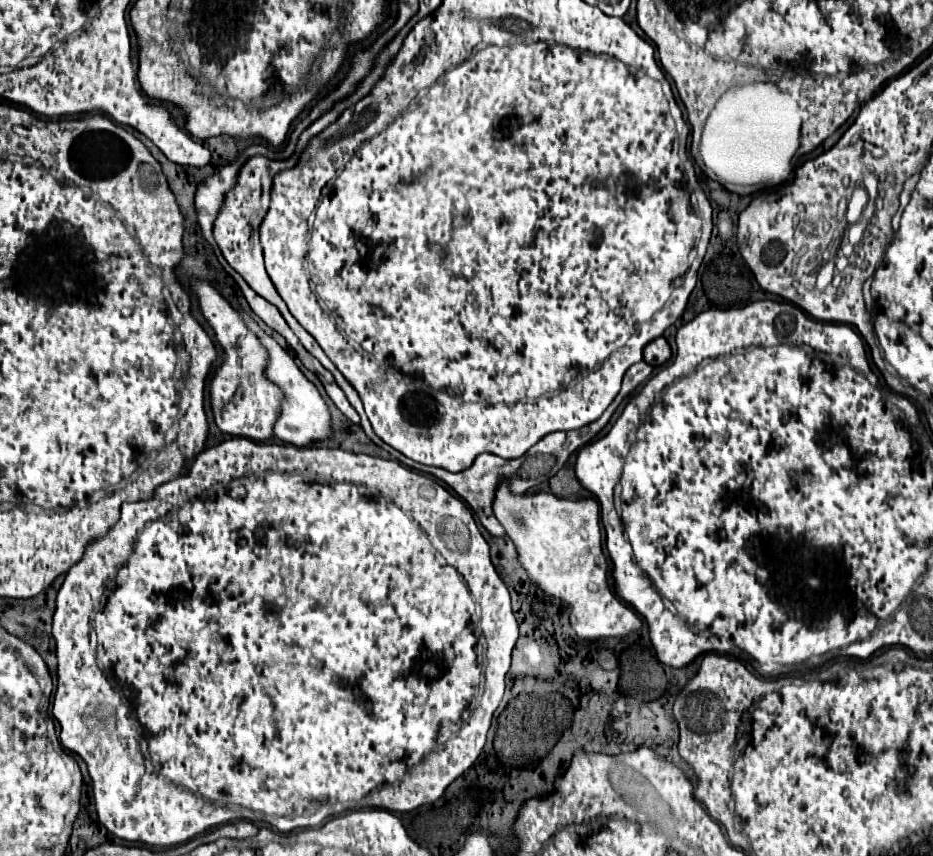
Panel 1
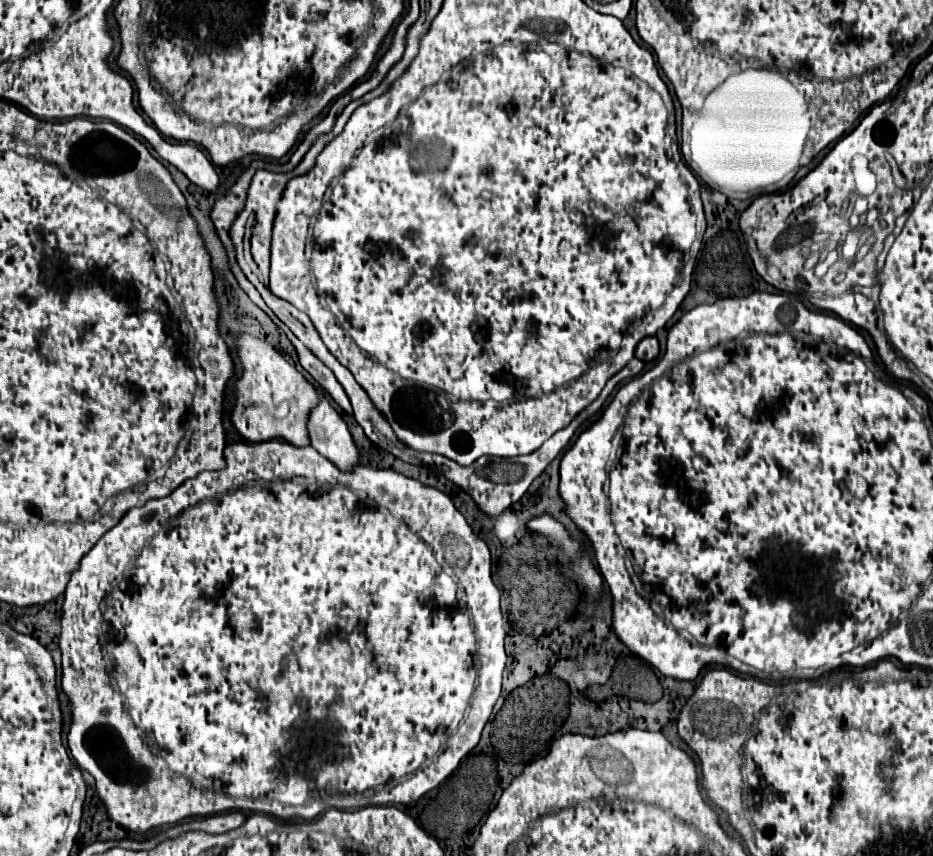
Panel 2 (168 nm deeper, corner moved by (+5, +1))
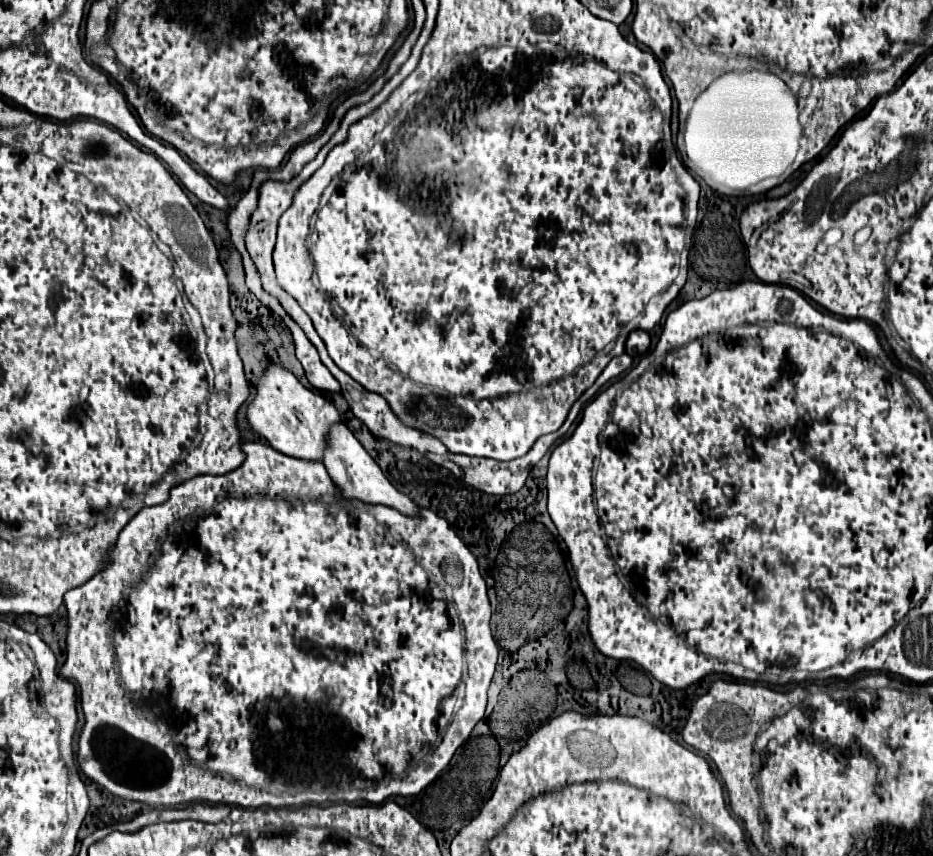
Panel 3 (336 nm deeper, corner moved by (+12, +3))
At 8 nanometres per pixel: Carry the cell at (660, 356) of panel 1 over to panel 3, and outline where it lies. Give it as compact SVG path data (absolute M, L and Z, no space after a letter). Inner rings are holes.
M633 331L627 337L627 345L625 345L625 353L629 357L639 357L643 353L647 353L651 341L649 341L649 333L647 331Z

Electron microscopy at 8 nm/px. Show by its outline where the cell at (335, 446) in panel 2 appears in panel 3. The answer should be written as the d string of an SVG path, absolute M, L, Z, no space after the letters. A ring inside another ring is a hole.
M335 423L329 429L327 435L327 445L325 445L325 453L323 453L323 463L329 471L329 475L333 477L335 485L339 485L341 493L345 493L345 499L361 499L365 503L381 503L381 505L389 505L395 509L401 509L403 513L417 513L415 503L399 493L389 481L387 477L381 473L379 465L371 459L371 455L361 447L361 443L353 437L353 433L349 431L347 425L343 423Z

